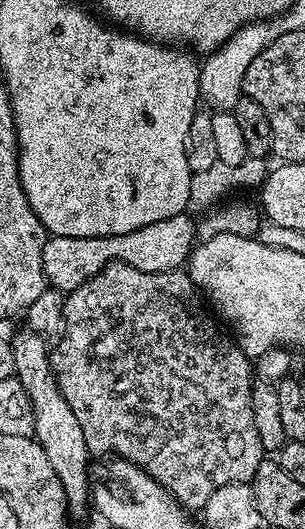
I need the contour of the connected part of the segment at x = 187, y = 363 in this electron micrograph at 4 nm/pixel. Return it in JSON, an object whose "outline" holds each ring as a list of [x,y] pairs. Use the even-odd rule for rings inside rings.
{"outline":[[[111,262],[107,263],[97,275],[78,285],[78,289],[67,292],[63,298],[63,332],[55,344],[57,347],[53,346],[50,351],[52,372],[56,374],[62,397],[66,397],[66,405],[74,409],[78,425],[82,425],[82,437],[86,437],[89,456],[108,455],[107,457],[124,459],[127,463],[138,465],[147,475],[154,477],[154,481],[158,481],[162,489],[169,491],[180,502],[181,507],[192,513],[203,509],[206,501],[210,501],[210,493],[214,493],[214,489],[222,489],[222,485],[251,484],[258,465],[266,459],[262,441],[258,441],[258,428],[254,426],[254,409],[250,405],[254,367],[248,356],[234,353],[229,336],[223,330],[220,332],[216,328],[217,320],[210,314],[201,292],[192,283],[187,270],[142,273],[142,269],[134,269],[125,263]]]}

